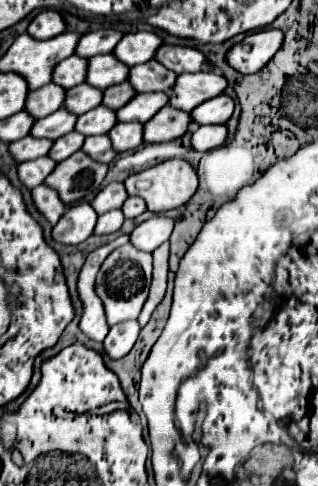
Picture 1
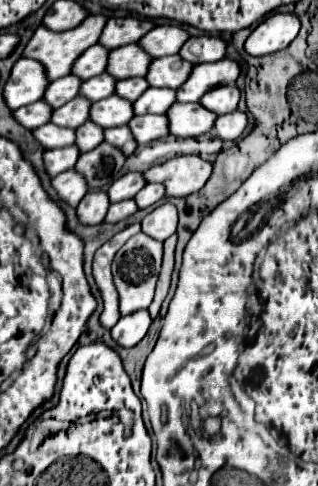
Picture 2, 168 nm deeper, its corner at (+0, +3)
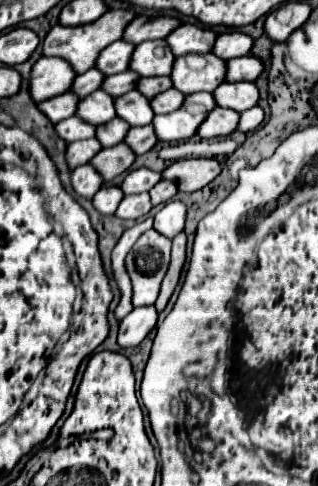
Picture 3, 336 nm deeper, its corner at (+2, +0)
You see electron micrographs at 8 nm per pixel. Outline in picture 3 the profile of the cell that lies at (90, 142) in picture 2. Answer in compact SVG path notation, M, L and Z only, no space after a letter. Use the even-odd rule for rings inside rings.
M110 120L106 124L96 126L96 140L102 144L102 148L110 148L116 146L118 142L122 142L122 136L126 136L126 128L130 128L124 120Z

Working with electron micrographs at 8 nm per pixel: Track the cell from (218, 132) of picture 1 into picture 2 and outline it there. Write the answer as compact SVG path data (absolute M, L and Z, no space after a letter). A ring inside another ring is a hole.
M234 111L228 115L220 115L214 125L214 135L222 141L236 141L248 125L248 115L242 111Z

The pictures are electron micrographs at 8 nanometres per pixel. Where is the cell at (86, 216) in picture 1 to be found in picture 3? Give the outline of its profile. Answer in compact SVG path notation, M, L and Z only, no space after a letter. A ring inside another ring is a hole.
M102 186L102 188L94 194L94 198L92 198L92 206L94 206L100 214L110 216L110 214L116 212L116 208L118 208L118 204L120 204L122 198L124 198L124 194L122 194L122 190L120 190L118 186Z

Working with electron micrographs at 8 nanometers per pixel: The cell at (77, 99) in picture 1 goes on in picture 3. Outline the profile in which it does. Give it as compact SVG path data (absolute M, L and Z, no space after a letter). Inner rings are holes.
M126 70L126 72L122 72L122 74L106 76L106 78L102 80L102 84L100 84L100 90L108 92L112 98L114 98L114 96L122 96L122 94L134 90L134 80L136 80L134 72L128 72L128 70Z

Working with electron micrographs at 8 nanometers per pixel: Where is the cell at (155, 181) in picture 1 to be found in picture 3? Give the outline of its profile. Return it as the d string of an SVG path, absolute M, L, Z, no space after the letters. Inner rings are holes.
M196 158L196 160L178 160L170 164L164 172L164 180L172 180L178 186L178 192L188 194L198 188L204 188L220 174L218 160L212 158Z

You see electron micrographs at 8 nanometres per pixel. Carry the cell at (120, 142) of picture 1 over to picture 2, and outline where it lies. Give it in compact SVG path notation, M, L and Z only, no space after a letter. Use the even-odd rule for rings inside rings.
M138 115L130 123L132 133L138 145L146 145L150 141L168 137L168 117L166 115Z

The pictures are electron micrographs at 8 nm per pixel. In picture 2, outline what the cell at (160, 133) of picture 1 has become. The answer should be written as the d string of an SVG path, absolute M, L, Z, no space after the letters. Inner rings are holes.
M174 103L168 109L170 133L176 137L198 137L212 131L216 113L204 109L200 103Z

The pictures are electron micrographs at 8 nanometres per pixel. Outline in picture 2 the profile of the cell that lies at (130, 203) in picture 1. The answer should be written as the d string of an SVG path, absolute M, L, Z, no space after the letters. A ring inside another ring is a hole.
M148 183L134 199L136 199L136 203L138 203L140 209L146 209L146 207L162 201L164 197L166 197L164 195L164 185L160 185L160 183Z

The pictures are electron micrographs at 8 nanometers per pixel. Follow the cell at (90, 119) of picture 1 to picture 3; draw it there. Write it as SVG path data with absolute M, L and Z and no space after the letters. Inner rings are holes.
M126 92L124 96L114 98L114 110L116 116L130 126L146 126L154 118L154 112L150 112L150 100L144 98L138 92Z

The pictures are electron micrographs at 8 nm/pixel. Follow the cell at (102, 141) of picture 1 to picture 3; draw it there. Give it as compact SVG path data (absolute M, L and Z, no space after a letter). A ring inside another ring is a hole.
M150 124L148 126L140 126L140 128L130 128L128 134L124 136L124 144L128 144L134 154L148 152L156 144Z

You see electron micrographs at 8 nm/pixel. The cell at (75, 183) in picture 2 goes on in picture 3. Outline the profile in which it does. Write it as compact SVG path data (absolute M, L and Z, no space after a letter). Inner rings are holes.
M84 164L84 166L78 166L70 172L70 182L72 182L72 188L78 196L82 198L92 198L98 188L102 186L102 178L98 178L98 172L90 166L90 164Z

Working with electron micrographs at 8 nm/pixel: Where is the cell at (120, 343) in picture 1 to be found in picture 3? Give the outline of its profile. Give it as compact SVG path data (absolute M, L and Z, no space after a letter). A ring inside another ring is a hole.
M154 306L134 308L122 322L118 330L118 346L120 348L134 348L138 346L146 334L156 326L158 314Z

